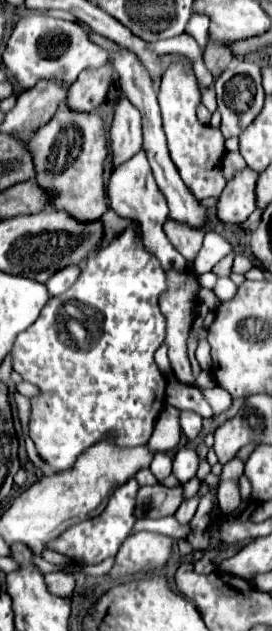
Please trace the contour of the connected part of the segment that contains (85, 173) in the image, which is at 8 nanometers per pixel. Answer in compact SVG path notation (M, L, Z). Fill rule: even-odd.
M61 106L57 114L41 126L29 142L37 164L37 182L45 188L59 190L49 208L67 210L81 220L97 220L107 212L107 194L103 182L103 166L109 156L109 142L103 128L103 118L93 112L73 112Z

